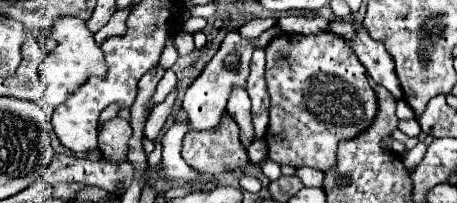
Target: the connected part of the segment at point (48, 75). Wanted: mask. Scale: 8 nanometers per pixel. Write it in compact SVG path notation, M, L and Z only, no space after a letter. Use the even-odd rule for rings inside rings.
M60 16L52 26L52 38L58 42L58 48L46 56L40 68L40 80L46 86L48 104L58 106L66 100L66 94L84 84L88 76L104 76L104 54L96 46L92 32L86 28L86 22L78 16Z

